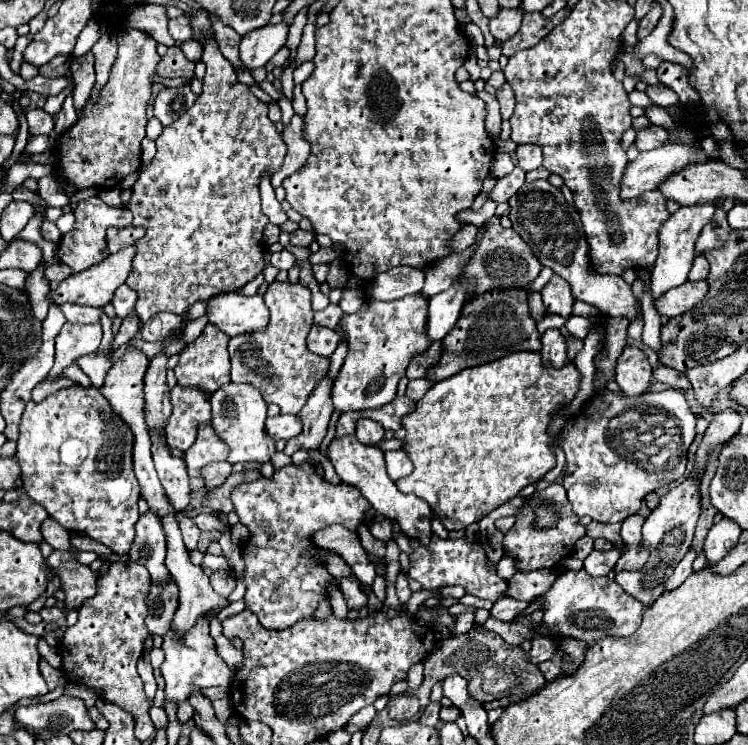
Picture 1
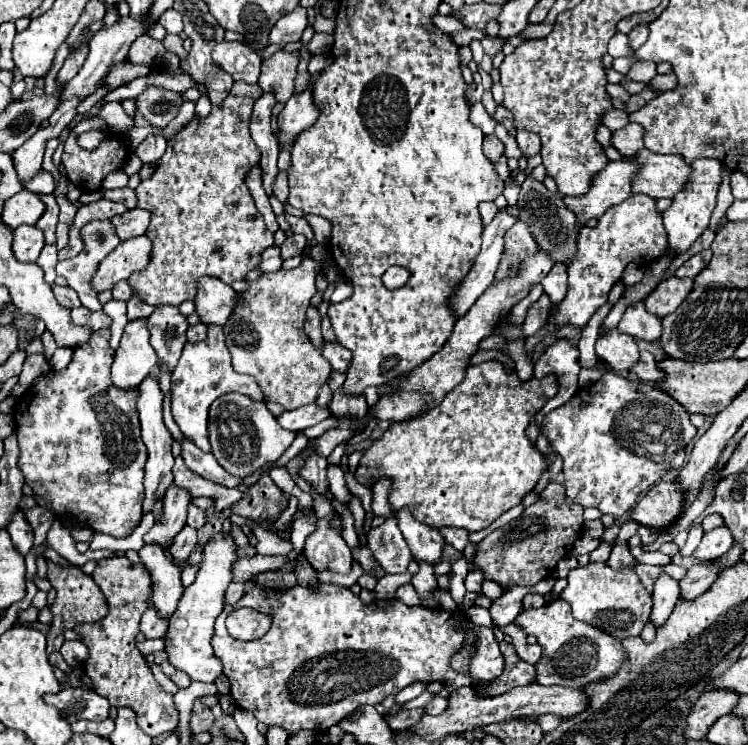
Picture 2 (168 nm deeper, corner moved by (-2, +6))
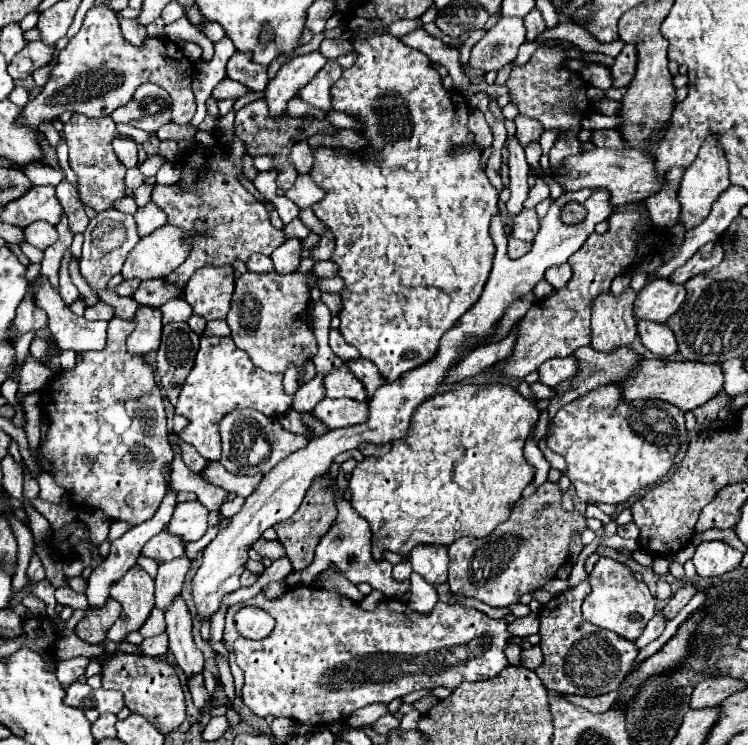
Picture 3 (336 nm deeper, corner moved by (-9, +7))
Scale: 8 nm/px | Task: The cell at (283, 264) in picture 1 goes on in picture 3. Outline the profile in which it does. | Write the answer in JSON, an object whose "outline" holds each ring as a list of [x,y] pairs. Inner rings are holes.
{"outline":[[[253,254],[247,262],[247,268],[253,272],[271,272],[273,270],[273,262],[269,256],[265,254]]]}

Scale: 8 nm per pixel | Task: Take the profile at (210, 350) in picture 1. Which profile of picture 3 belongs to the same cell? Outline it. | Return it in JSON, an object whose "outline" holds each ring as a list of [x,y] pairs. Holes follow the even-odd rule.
{"outline":[[[201,336],[201,348],[197,352],[197,358],[195,358],[195,364],[181,388],[181,394],[179,394],[179,400],[177,400],[177,406],[175,406],[175,414],[181,414],[183,418],[187,418],[187,428],[181,430],[179,438],[191,446],[197,448],[197,452],[207,458],[207,460],[219,460],[221,458],[221,438],[219,438],[219,420],[225,412],[231,412],[235,406],[243,406],[243,408],[253,408],[253,410],[259,410],[267,416],[281,416],[283,412],[287,412],[291,408],[291,402],[293,398],[291,396],[285,396],[283,392],[283,384],[281,384],[283,376],[277,376],[277,374],[269,374],[269,372],[263,372],[259,368],[253,366],[253,362],[249,360],[249,356],[245,356],[245,352],[241,352],[233,340],[227,336],[227,338],[219,338],[219,336]]]}

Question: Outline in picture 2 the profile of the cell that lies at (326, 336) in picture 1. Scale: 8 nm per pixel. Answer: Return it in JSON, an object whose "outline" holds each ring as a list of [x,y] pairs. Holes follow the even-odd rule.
{"outline":[[[326,343],[322,355],[330,361],[332,369],[338,373],[346,373],[346,369],[350,367],[350,361],[352,361],[352,353],[338,343]]]}

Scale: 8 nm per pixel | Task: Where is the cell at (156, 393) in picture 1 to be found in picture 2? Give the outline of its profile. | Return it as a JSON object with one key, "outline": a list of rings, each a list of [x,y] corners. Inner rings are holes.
{"outline":[[[146,377],[140,387],[138,387],[140,395],[138,395],[138,413],[140,413],[140,423],[142,423],[142,441],[148,447],[148,461],[146,461],[146,477],[144,477],[144,509],[142,513],[152,513],[154,509],[154,501],[160,501],[166,493],[166,489],[172,485],[172,465],[174,465],[174,457],[170,453],[170,445],[172,445],[172,435],[166,429],[164,421],[162,421],[162,391],[158,387],[158,381],[152,377]]]}

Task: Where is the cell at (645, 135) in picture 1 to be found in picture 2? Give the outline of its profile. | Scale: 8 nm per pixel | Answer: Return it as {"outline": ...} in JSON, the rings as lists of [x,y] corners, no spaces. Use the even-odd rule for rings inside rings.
{"outline":[[[628,123],[626,127],[622,127],[622,129],[618,129],[618,131],[612,131],[610,145],[612,145],[622,157],[632,157],[636,151],[644,149],[642,135],[644,135],[642,125],[638,125],[638,123]]]}

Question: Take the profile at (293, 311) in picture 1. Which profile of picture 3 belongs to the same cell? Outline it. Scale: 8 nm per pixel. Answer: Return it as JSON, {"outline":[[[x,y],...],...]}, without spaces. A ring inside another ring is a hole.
{"outline":[[[247,272],[237,278],[233,308],[229,310],[227,324],[231,328],[231,338],[235,340],[237,348],[247,352],[257,368],[265,372],[285,374],[289,364],[293,364],[301,376],[305,372],[305,364],[315,358],[319,346],[309,326],[311,278],[311,272]]]}

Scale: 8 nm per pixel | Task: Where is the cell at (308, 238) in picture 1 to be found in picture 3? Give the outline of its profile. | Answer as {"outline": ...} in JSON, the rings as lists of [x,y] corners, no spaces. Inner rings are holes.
{"outline":[[[297,238],[285,240],[273,254],[271,260],[275,264],[275,272],[295,272],[297,266],[301,264],[301,252],[303,252],[303,242]]]}

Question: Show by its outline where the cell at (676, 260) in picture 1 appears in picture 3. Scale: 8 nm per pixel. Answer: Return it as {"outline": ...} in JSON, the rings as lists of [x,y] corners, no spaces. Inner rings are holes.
{"outline":[[[709,136],[709,140],[705,140],[705,144],[699,150],[697,160],[685,170],[681,184],[679,184],[679,204],[681,204],[681,224],[685,226],[685,230],[691,230],[695,226],[699,226],[705,216],[709,214],[713,202],[725,192],[725,188],[729,186],[729,164],[725,154],[721,152],[721,148],[717,148],[717,142],[713,140],[713,136]]]}

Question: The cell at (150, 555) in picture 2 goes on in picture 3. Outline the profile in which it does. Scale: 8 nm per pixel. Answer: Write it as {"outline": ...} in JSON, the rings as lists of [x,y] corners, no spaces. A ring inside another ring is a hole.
{"outline":[[[175,596],[175,600],[165,610],[165,622],[167,622],[167,634],[169,634],[169,650],[173,652],[179,668],[193,676],[203,670],[203,654],[193,642],[191,634],[191,614],[187,610],[187,604],[183,596]]]}

